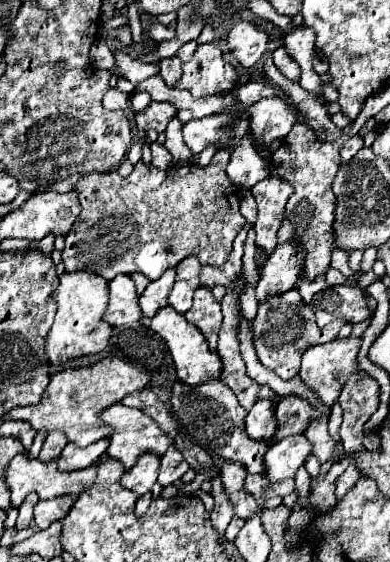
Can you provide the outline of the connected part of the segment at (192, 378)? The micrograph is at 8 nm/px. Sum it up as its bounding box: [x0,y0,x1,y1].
[140,306,222,386]

